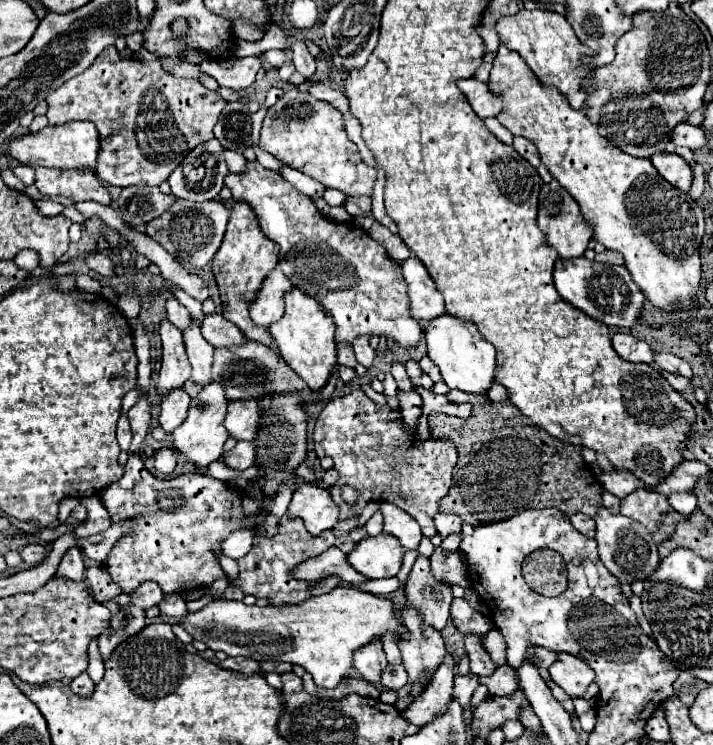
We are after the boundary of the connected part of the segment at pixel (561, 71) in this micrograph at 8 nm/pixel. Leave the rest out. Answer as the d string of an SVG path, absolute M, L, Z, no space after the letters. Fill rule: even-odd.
M520 9L516 15L506 15L504 19L500 19L500 23L496 23L496 31L500 35L500 43L520 53L542 83L558 87L574 109L584 107L586 93L582 91L582 79L590 77L592 69L584 65L580 67L580 57L592 55L592 49L580 43L570 23L564 19L564 15L544 9L532 9L532 11Z

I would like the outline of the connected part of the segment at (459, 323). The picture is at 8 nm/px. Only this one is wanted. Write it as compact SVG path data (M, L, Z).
M444 313L432 319L432 323L426 323L424 335L428 343L428 357L432 359L432 363L438 365L442 379L450 389L486 395L486 391L494 383L496 351L492 343L486 343L486 339L482 339L476 323Z

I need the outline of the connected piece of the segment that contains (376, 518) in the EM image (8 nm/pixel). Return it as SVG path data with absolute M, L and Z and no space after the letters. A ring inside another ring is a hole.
M376 511L376 513L368 519L367 523L365 524L365 528L370 536L376 536L383 531L383 524L384 518L382 513L380 513L380 511Z

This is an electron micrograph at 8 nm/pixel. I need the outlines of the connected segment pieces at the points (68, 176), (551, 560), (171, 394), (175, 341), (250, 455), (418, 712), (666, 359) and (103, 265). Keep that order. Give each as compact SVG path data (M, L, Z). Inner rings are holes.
M36 169L36 187L44 195L62 195L72 201L98 201L102 205L110 205L112 197L98 181L96 173L90 169Z
M552 549L532 551L522 563L526 583L544 597L556 597L566 589L566 563Z
M182 389L168 391L168 395L162 397L162 405L160 407L162 407L162 411L160 411L160 427L166 433L172 433L186 419L188 407L190 407L190 397Z
M166 317L160 321L158 333L162 337L162 369L158 375L158 385L156 391L162 397L164 391L182 387L184 381L190 379L190 363L184 351L184 341L182 341L182 331L176 329Z
M240 441L240 443L236 443L236 447L230 453L226 453L224 461L228 467L244 471L250 465L254 465L254 461L256 461L256 447L252 447L252 443Z
M446 653L436 675L424 689L424 695L420 695L416 703L412 703L408 711L404 711L404 717L416 727L424 727L424 723L430 723L432 719L436 719L436 715L440 715L440 711L444 711L444 707L448 707L448 703L452 701L452 689L454 689L454 659L450 657L450 653Z
M656 353L656 355L654 355L654 363L658 365L660 371L672 371L672 373L684 375L684 377L688 377L688 379L692 377L690 365L688 365L684 359L672 355L672 353Z
M94 251L94 253L90 253L86 257L86 263L88 263L88 267L92 271L96 271L96 273L100 273L104 277L114 277L114 263L112 263L112 259L108 255L104 255L100 251Z

